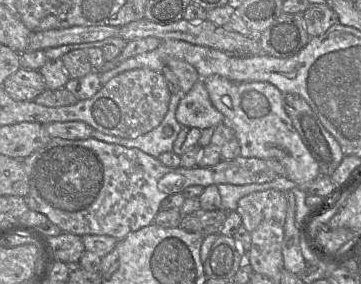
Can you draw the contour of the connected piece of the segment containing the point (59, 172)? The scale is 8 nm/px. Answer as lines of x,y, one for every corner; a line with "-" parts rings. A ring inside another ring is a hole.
93,137
79,140
52,138
47,144
25,157
23,161
29,180
29,192
23,198
29,209
44,214
64,233
81,237
87,234
108,235
117,240
152,224
155,216
161,210
161,202
172,194
183,192
189,186
246,185
270,182
285,176
284,166
276,160
243,156
232,160
222,160
209,167
168,167
140,149
106,143

